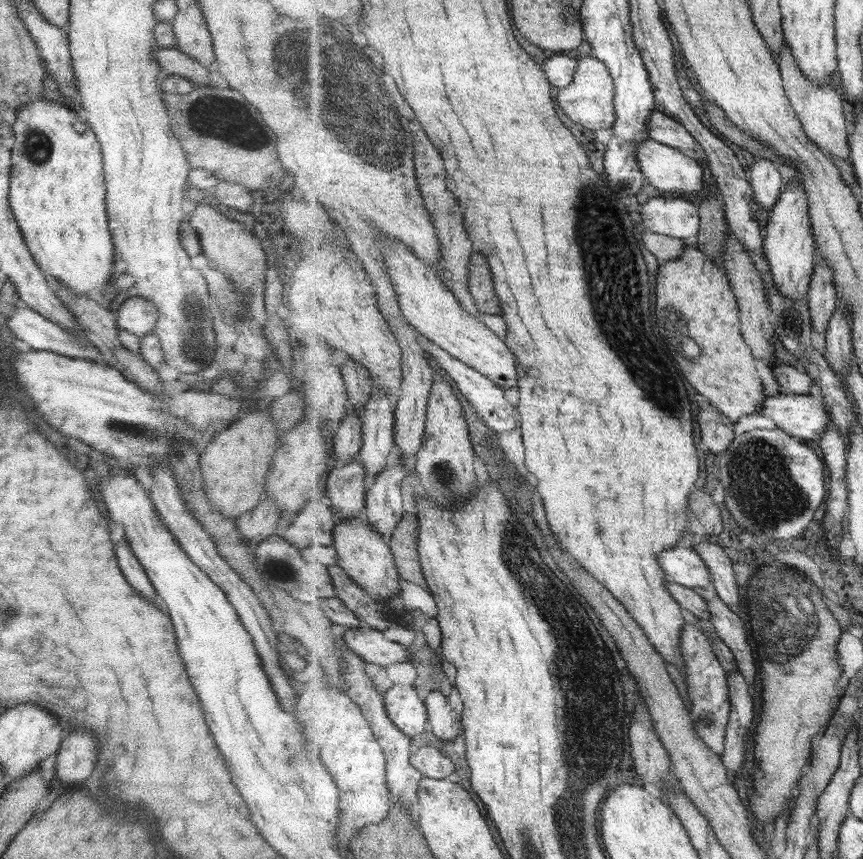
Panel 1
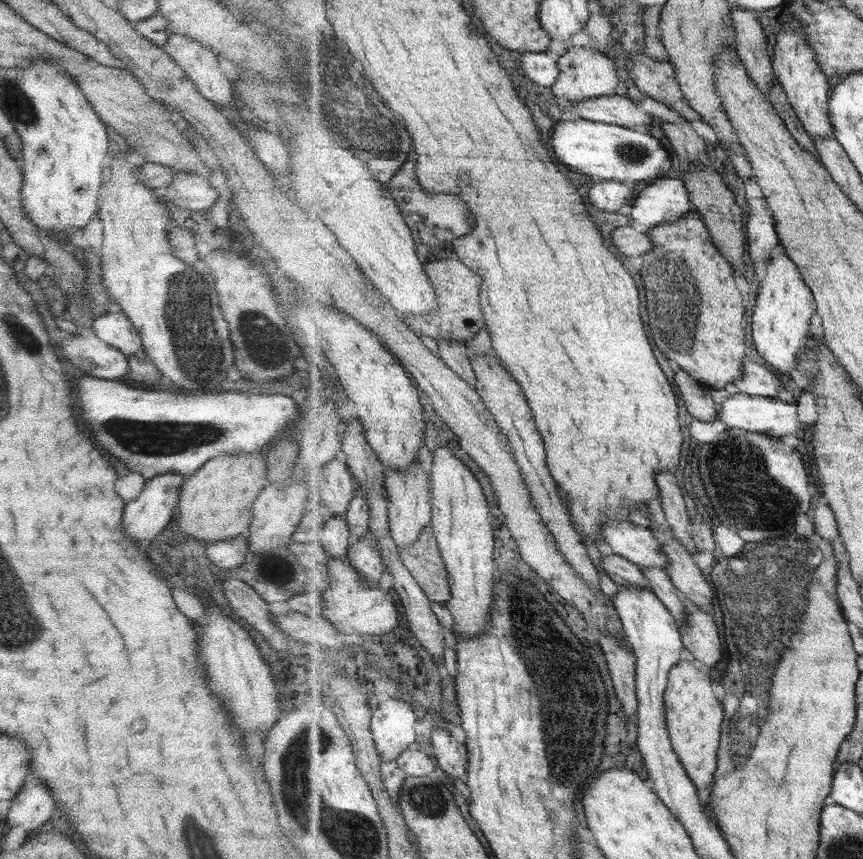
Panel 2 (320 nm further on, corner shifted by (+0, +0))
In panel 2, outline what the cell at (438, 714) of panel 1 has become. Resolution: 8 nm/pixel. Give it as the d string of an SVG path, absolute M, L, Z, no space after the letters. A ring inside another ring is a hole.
M437 728L429 736L434 744L433 757L440 768L454 780L464 778L468 772L468 748L451 737L449 730Z

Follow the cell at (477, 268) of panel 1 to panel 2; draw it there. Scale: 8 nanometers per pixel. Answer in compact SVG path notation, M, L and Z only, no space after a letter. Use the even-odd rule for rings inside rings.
M443 259L440 261L426 263L424 271L429 275L431 284L435 287L438 298L438 307L426 315L403 316L409 328L419 336L430 336L438 340L449 340L451 338L461 341L469 341L477 332L481 332L486 326L486 317L482 311L480 300L482 276L478 270L469 268L460 259Z

